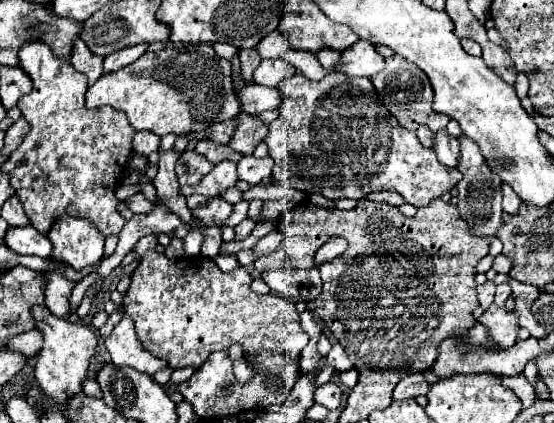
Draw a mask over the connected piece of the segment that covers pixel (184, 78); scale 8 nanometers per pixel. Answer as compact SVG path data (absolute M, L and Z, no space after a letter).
M167 44L165 50L145 54L139 60L135 60L131 66L125 66L113 74L103 74L93 86L89 86L85 104L89 108L99 108L99 106L113 106L117 110L123 110L131 122L131 126L139 130L151 130L159 136L165 134L207 134L209 128L215 122L225 122L237 116L239 112L239 100L233 90L231 82L231 64L229 60L217 56L209 44Z

